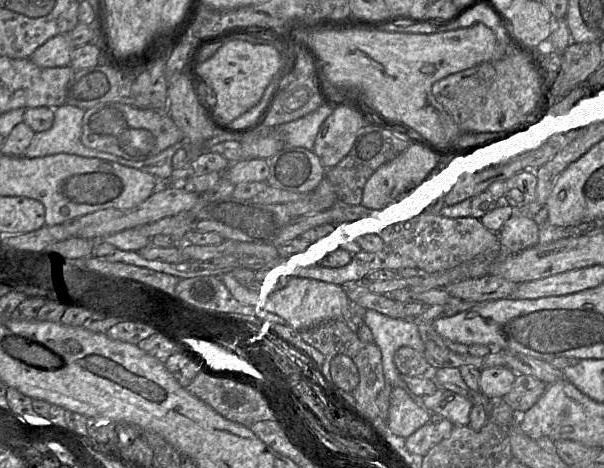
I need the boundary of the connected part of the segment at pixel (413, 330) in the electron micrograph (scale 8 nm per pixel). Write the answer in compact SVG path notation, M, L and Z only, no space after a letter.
M367 309L364 321L373 334L374 343L381 350L385 380L393 388L403 388L418 406L426 409L432 415L433 412L427 409L422 397L415 395L407 388L402 375L394 364L394 354L402 346L408 346L423 353L424 344L418 332L416 320L392 318L378 311Z

